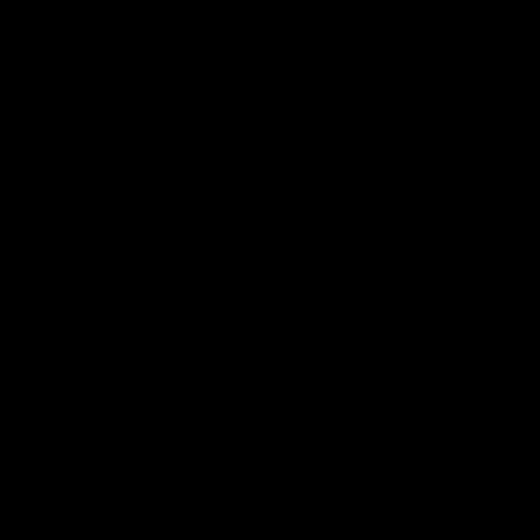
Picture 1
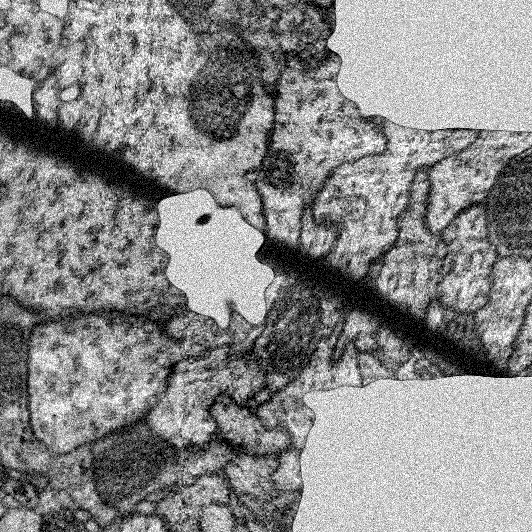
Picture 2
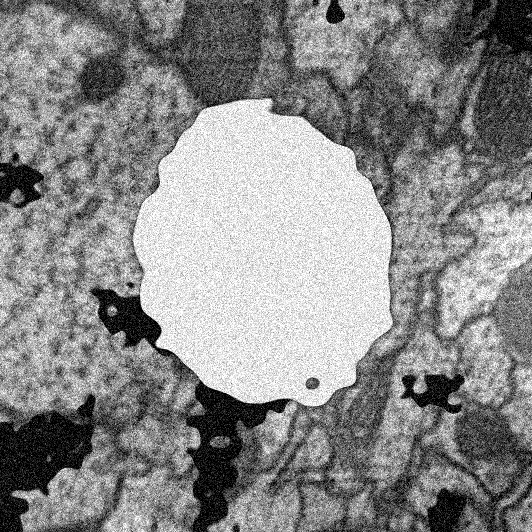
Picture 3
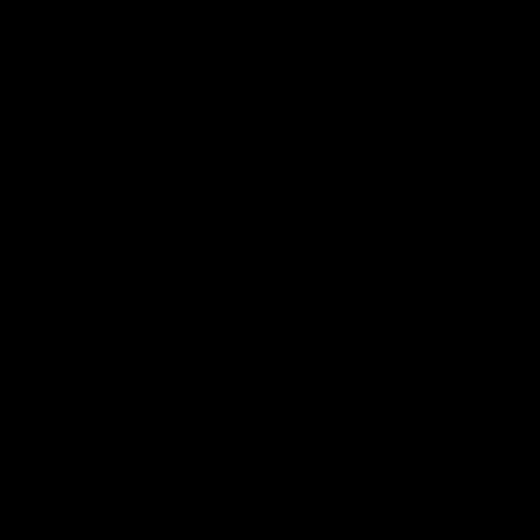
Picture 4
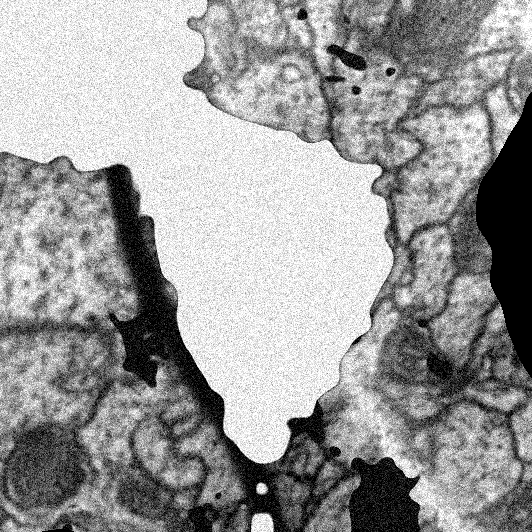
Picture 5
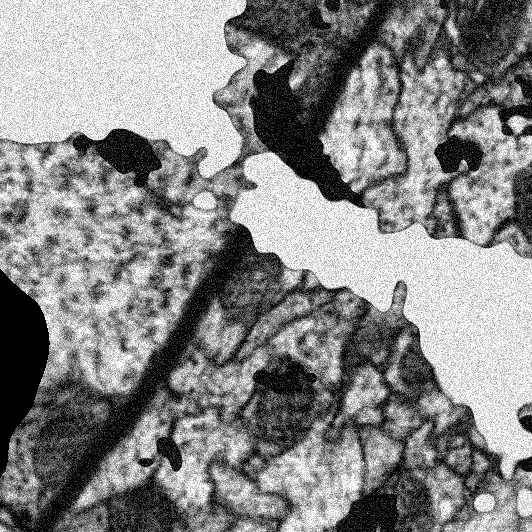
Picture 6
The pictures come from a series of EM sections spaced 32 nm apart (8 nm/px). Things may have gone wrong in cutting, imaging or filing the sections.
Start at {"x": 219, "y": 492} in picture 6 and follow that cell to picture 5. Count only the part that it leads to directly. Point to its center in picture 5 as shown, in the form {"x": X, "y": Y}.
{"x": 155, "y": 452}

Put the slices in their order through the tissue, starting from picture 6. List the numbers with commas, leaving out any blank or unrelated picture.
6, 2, 3, 5

